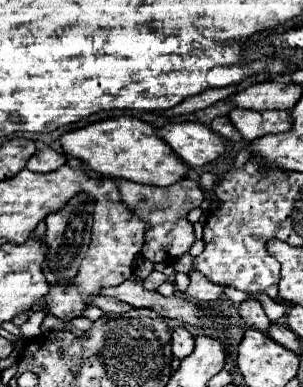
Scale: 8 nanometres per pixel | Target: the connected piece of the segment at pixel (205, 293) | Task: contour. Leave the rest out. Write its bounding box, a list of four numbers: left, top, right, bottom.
[187,272,223,300]

